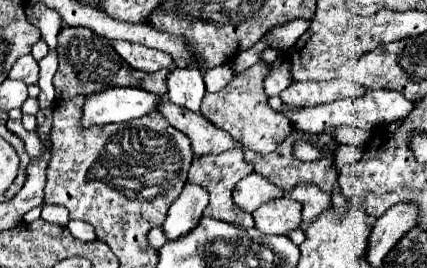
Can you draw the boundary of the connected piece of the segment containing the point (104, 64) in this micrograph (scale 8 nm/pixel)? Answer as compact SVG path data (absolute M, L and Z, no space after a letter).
M64 26L58 34L58 72L54 74L54 88L56 88L56 98L74 98L76 94L94 94L100 90L108 90L114 86L134 86L142 88L148 92L156 94L166 94L166 74L168 70L158 70L158 72L142 72L142 70L132 70L128 64L120 62L120 56L116 50L110 46L108 38L100 38L88 28L72 28Z

